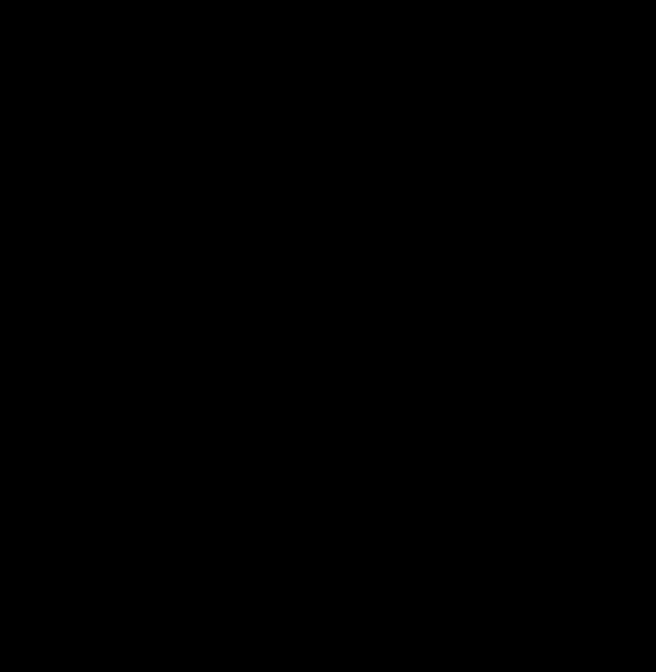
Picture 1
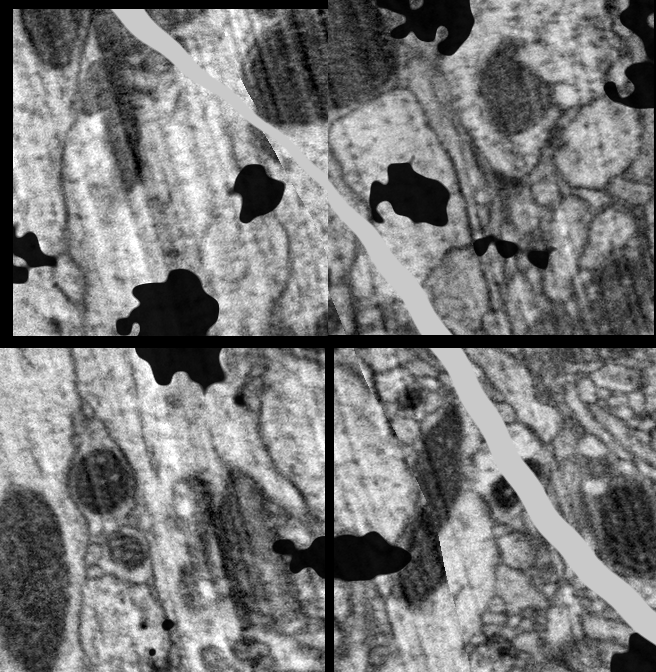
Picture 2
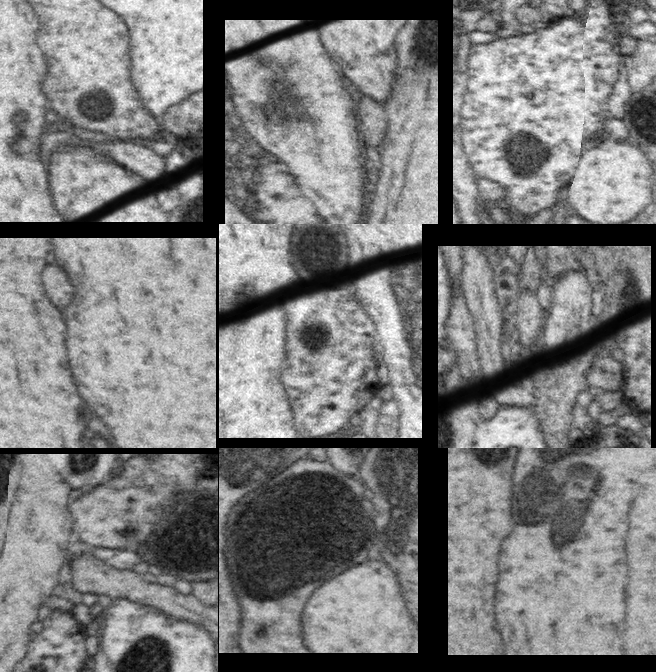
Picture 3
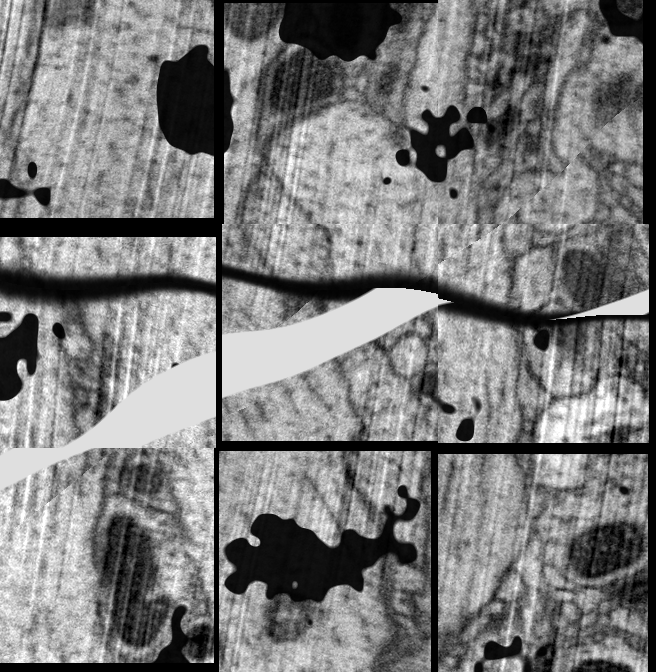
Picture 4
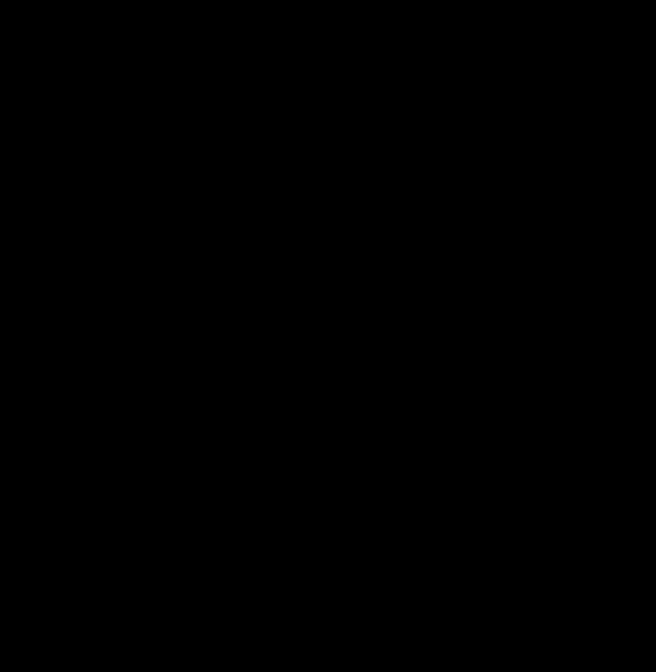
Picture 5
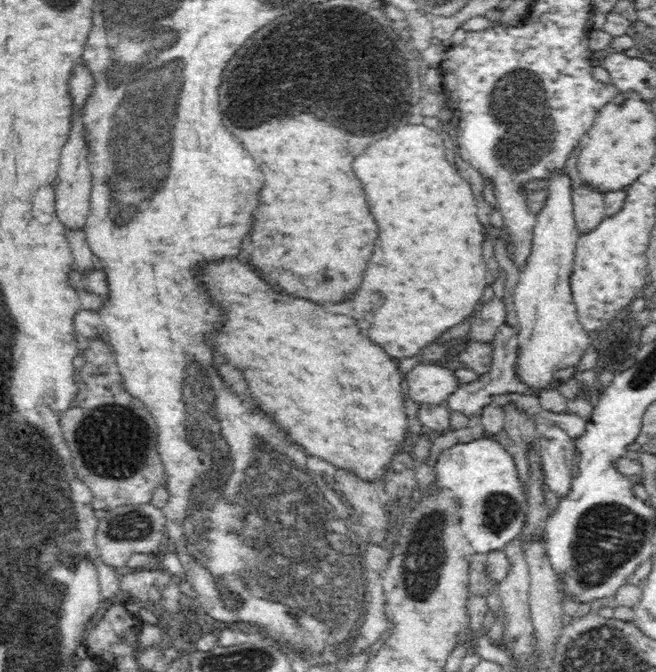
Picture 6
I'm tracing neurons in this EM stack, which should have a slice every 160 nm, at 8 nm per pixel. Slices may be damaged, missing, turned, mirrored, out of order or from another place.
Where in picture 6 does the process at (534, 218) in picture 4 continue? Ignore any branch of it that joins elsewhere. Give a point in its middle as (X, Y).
(622, 145)

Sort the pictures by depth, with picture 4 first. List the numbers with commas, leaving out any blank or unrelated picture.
4, 3, 2, 6

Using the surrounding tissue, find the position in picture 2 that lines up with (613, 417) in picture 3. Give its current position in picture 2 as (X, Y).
(634, 420)

